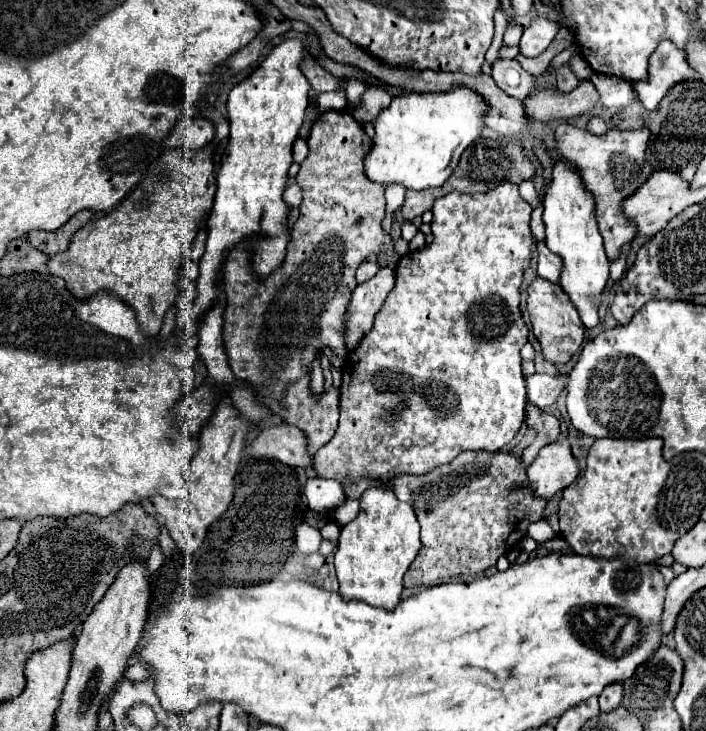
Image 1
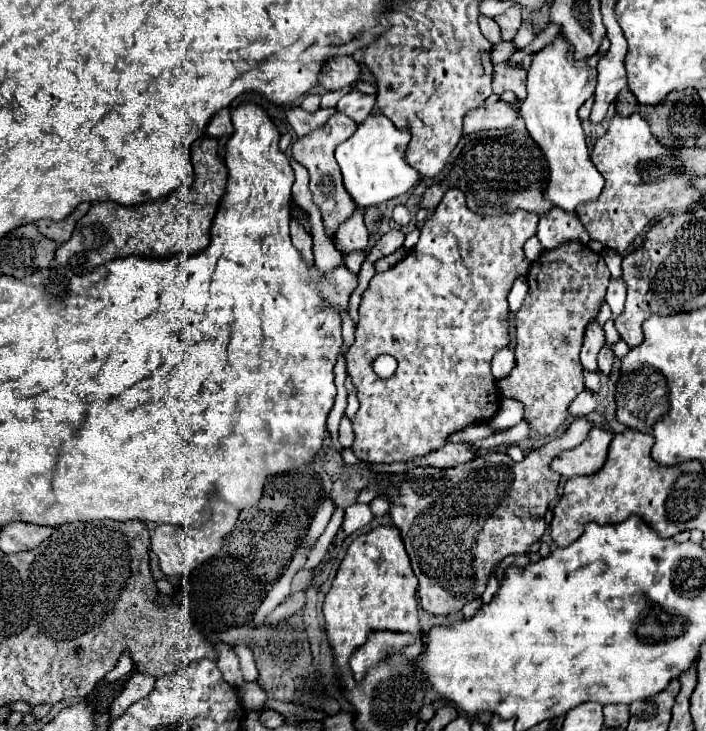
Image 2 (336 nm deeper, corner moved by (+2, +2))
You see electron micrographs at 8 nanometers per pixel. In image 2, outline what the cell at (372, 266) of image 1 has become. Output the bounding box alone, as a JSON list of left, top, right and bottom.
[334,210,368,256]

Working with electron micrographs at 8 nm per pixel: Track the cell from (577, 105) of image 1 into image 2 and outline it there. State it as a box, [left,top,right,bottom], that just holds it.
[464,100,518,134]

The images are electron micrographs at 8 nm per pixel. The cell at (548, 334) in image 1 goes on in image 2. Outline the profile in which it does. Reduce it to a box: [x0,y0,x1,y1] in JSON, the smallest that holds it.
[498,242,610,438]

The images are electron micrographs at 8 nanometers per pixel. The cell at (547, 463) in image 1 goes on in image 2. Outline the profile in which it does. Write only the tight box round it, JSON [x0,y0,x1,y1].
[550,428,612,478]

